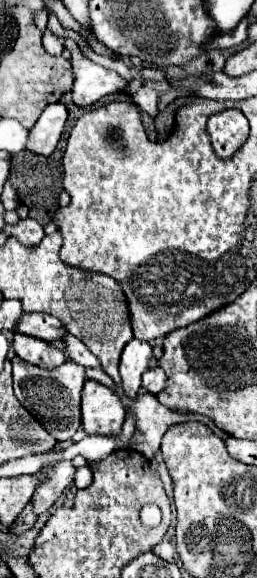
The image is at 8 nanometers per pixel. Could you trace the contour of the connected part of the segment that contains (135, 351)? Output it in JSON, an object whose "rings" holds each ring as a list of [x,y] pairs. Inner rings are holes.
{"rings":[[[130,340],[124,346],[122,360],[120,360],[120,378],[122,378],[122,388],[126,396],[134,398],[138,394],[140,386],[140,376],[156,366],[156,358],[152,354],[152,346],[148,342],[140,340]]]}

